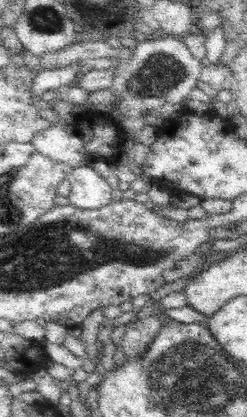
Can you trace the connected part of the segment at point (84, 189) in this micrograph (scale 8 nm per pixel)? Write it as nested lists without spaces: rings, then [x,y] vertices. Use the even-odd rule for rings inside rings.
[[[90,163],[72,168],[66,180],[72,185],[70,204],[78,209],[99,209],[112,201],[112,187],[91,167]]]

